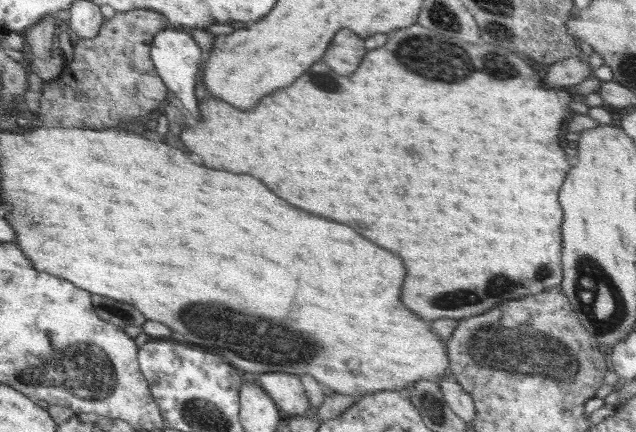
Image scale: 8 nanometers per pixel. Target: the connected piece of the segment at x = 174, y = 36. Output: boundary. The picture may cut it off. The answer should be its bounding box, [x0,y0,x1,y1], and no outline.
[151,27,202,121]

